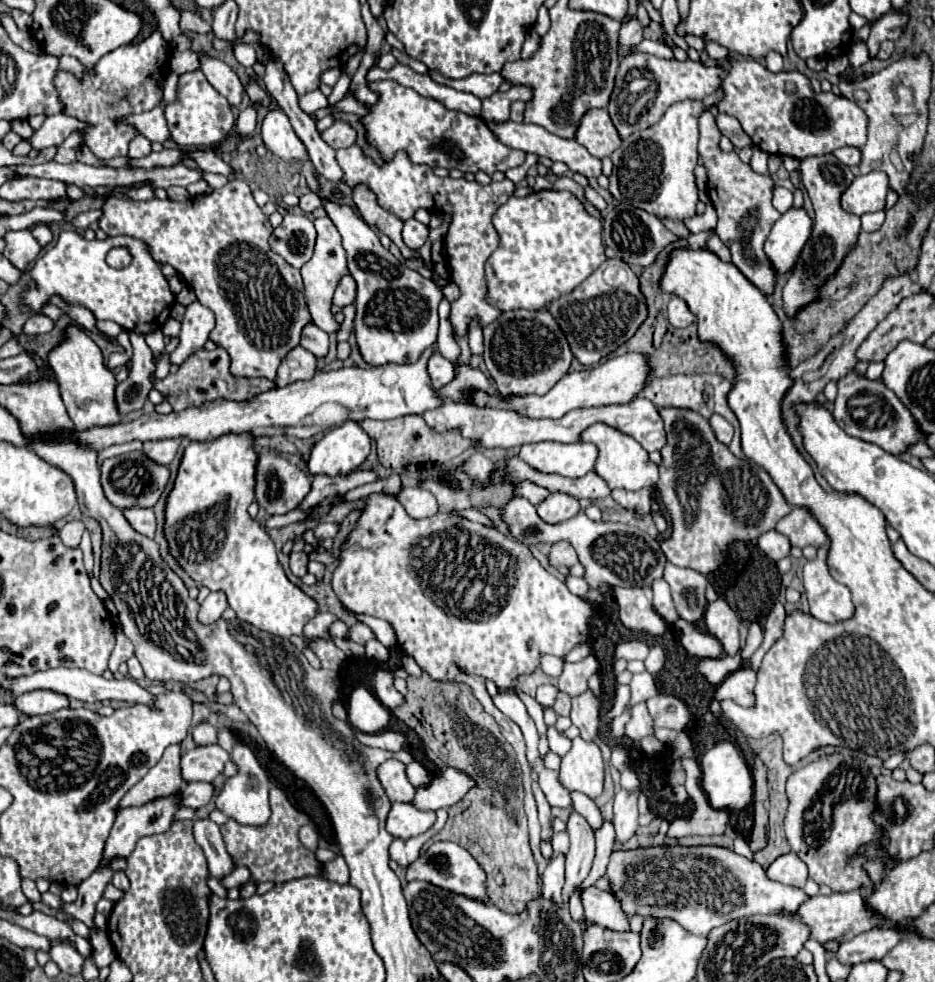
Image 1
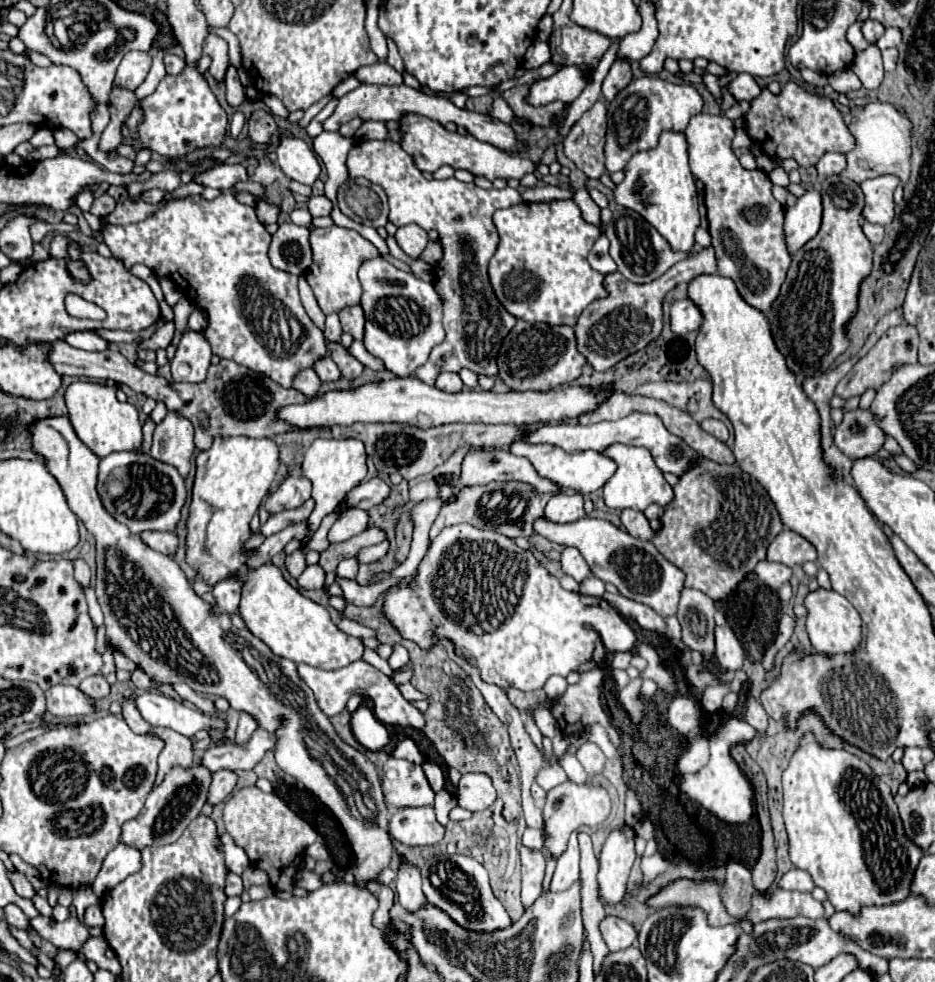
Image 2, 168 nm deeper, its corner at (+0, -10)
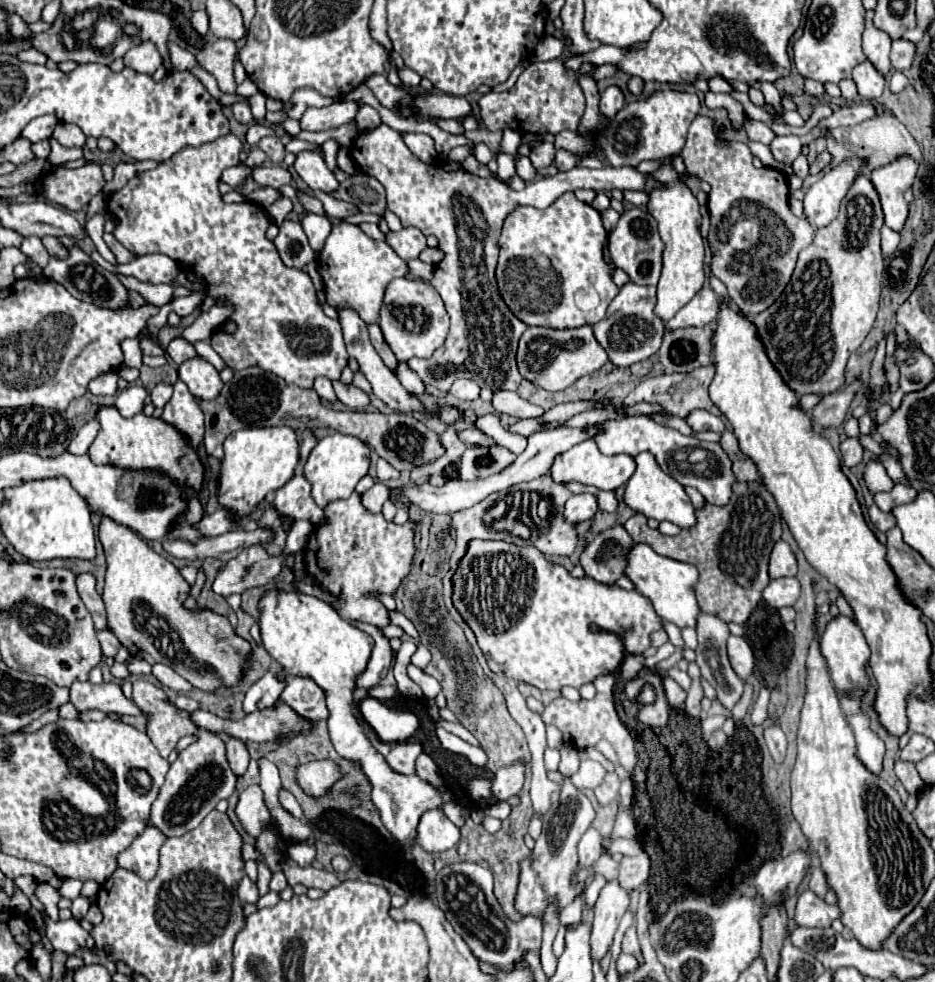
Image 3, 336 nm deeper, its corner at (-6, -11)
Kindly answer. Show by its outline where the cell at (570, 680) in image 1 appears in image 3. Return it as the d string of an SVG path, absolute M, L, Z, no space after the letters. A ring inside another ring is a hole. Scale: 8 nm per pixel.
M600 675L594 679L594 687L596 687L596 697L594 699L580 699L580 701L568 701L568 699L554 699L546 711L542 713L542 719L546 725L556 725L562 735L564 735L564 743L574 747L574 749L586 749L592 747L596 741L606 739L614 745L618 759L622 763L622 767L632 773L634 765L636 765L636 749L634 749L634 737L630 735L630 731L624 727L624 723L620 721L616 709L614 709L614 699L612 699L612 689L614 689L614 675Z

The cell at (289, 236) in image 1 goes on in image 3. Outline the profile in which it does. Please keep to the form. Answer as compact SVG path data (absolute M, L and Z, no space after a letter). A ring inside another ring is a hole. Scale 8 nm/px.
M286 219L280 225L280 233L274 239L274 245L276 245L278 255L286 267L304 269L308 263L316 261L316 253L312 251L308 237L302 231L302 225L296 221Z

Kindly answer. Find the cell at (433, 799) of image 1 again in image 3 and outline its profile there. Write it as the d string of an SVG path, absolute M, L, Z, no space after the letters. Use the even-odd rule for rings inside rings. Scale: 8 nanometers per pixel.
M522 763L510 765L506 769L498 769L492 779L492 797L496 799L510 799L522 789L524 783L524 767Z

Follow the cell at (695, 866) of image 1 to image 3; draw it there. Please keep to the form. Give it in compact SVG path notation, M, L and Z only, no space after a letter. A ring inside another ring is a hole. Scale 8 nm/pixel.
M804 891L798 895L794 921L804 927L830 927L830 923L840 917L840 909L836 905L824 903L822 897L818 897L812 891Z

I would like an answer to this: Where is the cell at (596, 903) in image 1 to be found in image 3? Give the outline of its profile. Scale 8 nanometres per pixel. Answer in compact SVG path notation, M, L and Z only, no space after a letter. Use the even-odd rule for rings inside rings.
M630 927L630 929L626 931L622 939L621 950L624 951L624 953L640 953L640 943L638 943L635 927Z

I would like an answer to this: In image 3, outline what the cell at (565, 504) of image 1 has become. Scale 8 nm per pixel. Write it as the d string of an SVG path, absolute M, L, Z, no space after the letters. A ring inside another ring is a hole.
M580 493L580 495L572 495L564 507L564 519L568 523L580 523L586 519L592 519L594 513L598 511L596 499L590 493Z

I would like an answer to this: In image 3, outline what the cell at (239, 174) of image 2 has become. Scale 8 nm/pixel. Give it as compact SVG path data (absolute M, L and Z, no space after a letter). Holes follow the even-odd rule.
M274 165L274 167L254 167L252 169L252 179L258 185L270 185L270 187L282 187L290 183L290 173L288 169Z

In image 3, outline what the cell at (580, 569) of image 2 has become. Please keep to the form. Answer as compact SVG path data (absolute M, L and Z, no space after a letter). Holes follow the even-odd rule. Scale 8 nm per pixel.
M622 525L602 531L580 555L580 565L586 577L610 585L624 575L626 551L634 545L632 537Z

